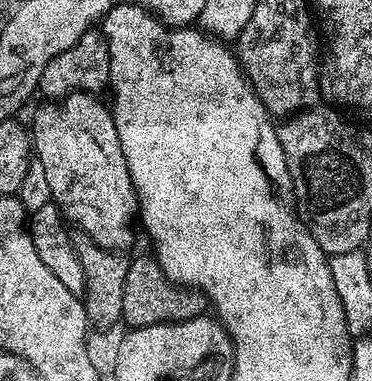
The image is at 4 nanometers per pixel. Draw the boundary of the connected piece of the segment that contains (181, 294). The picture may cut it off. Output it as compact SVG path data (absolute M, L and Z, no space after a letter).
M151 255L128 260L126 287L122 293L122 320L128 328L193 320L196 316L204 316L209 308L207 296L175 284Z

